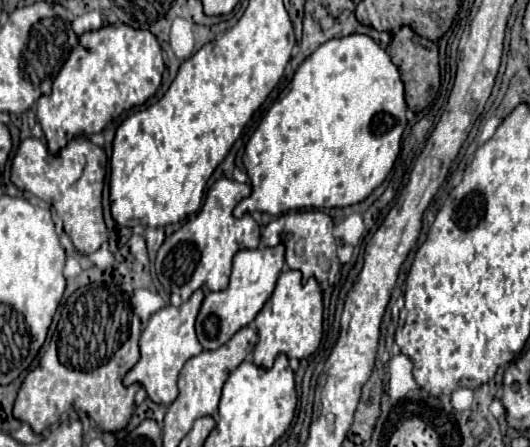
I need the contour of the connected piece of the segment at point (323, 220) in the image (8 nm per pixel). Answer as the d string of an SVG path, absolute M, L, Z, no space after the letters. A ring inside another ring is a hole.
M315 209L291 211L287 215L273 219L265 227L265 231L261 235L261 243L267 247L275 247L277 243L283 243L287 267L301 271L303 281L307 281L309 277L315 277L319 283L327 281L331 287L335 287L339 283L343 263L337 257L337 241L333 237L333 221L323 211L315 211Z

